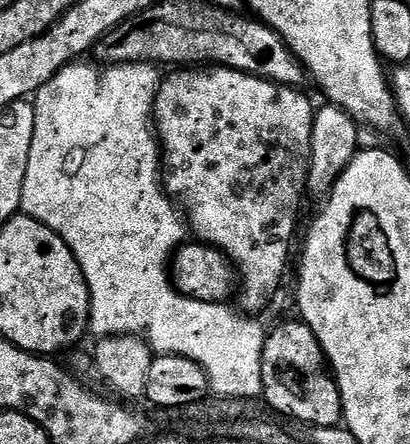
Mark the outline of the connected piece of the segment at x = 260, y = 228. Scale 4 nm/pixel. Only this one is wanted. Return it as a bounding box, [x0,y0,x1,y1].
[153,65,316,313]

